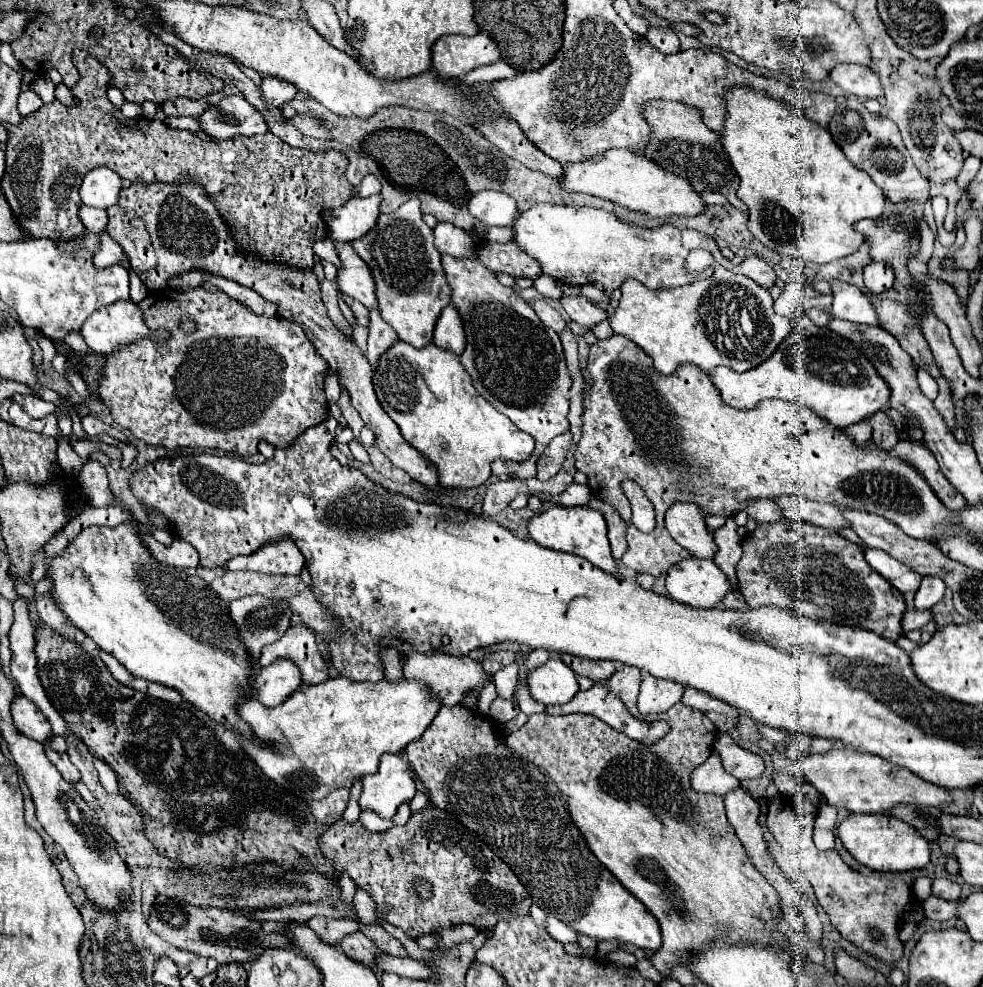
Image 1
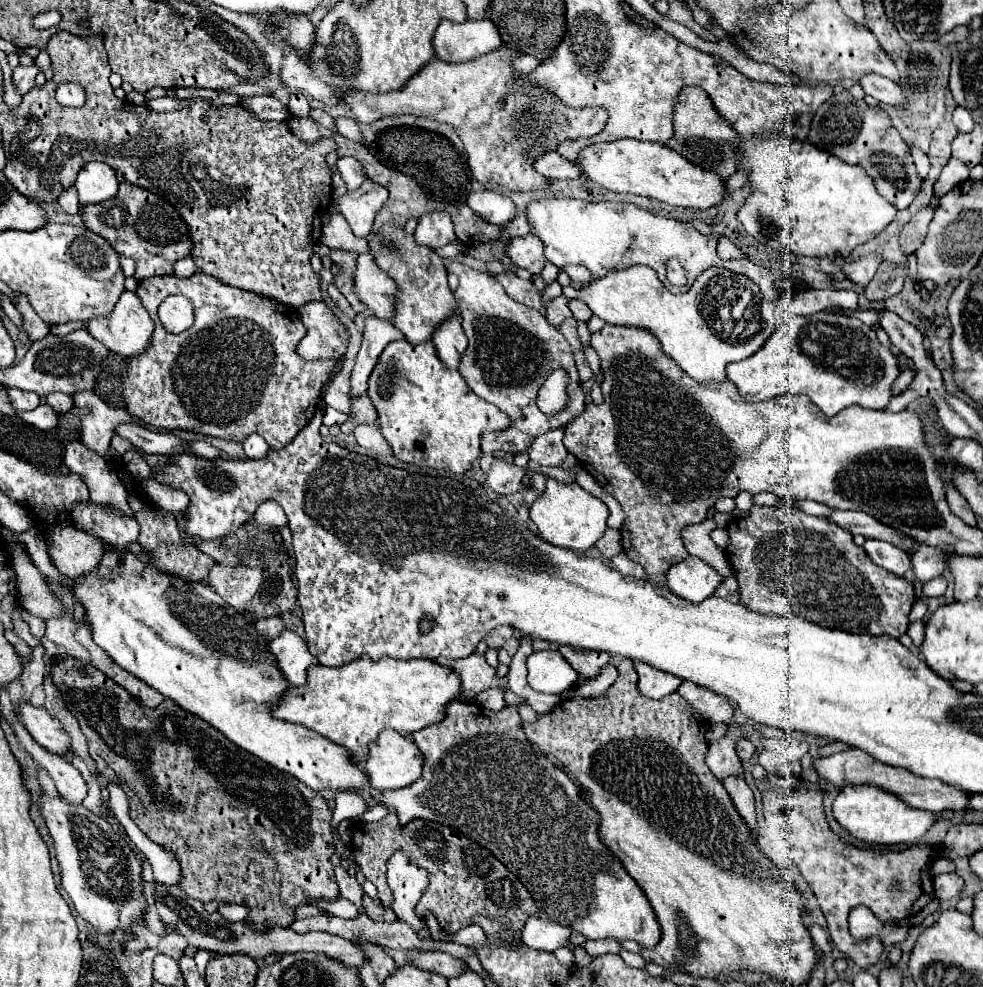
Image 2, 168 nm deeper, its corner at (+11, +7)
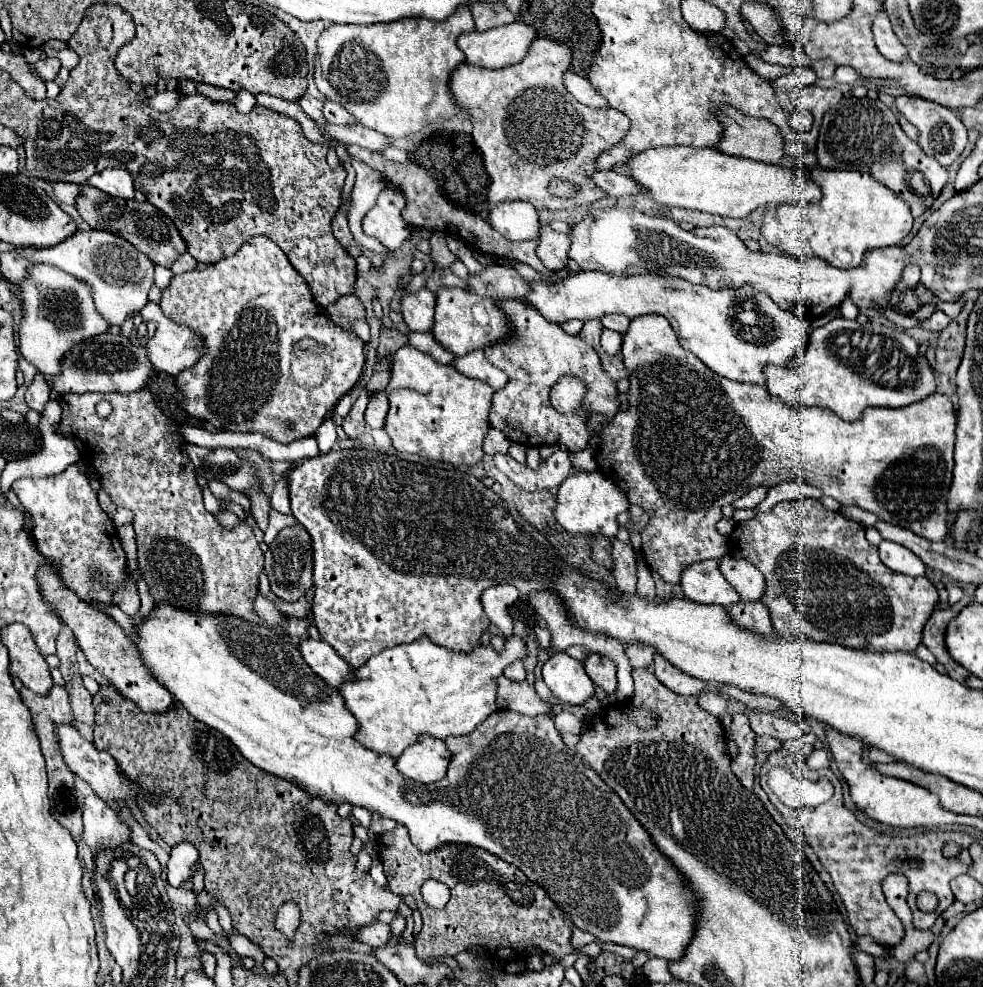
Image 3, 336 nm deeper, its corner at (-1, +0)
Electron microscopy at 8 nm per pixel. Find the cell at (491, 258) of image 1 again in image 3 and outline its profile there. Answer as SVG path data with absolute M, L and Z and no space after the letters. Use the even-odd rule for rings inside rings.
M548 225L540 227L540 239L538 239L538 257L542 259L542 263L552 269L552 271L560 271L568 265L568 249L570 249L570 237L564 233L558 233L554 229L550 229Z

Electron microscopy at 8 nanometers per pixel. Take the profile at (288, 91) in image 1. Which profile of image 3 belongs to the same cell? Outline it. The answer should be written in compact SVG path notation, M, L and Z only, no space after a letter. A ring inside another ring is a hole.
M468 7L456 9L456 13L452 17L448 17L448 21L440 21L440 23L428 21L428 19L422 19L422 17L414 17L414 19L404 19L404 21L392 21L388 25L328 25L318 39L318 55L316 55L316 63L314 63L314 67L316 67L314 69L314 81L316 81L318 89L326 95L326 99L332 99L334 103L340 103L346 111L350 111L360 121L360 125L370 127L374 131L380 131L380 133L384 133L388 137L394 137L394 139L396 137L408 137L408 135L420 131L422 127L426 127L430 123L442 123L442 121L460 113L460 105L452 97L448 83L450 83L450 73L460 63L464 63L464 53L458 49L456 39L466 31L474 31L474 19L472 19L472 13L470 13Z

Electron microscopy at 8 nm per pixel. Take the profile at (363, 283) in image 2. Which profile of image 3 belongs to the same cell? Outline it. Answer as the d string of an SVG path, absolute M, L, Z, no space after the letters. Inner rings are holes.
M422 287L416 293L404 293L400 311L410 331L422 331L422 333L432 331L434 305L436 305L436 295L426 287Z

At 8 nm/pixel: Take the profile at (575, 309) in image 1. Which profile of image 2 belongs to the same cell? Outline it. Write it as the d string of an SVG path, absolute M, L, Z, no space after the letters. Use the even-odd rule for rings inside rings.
M570 300L568 302L568 308L572 310L572 314L574 314L574 318L576 320L584 320L584 322L588 322L588 318L592 316L592 310L582 302L582 300Z

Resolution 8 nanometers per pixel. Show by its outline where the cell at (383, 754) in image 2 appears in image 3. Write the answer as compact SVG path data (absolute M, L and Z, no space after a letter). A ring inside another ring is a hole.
M426 735L396 759L396 767L404 777L420 783L436 783L446 777L450 759L452 753L448 745L442 739Z

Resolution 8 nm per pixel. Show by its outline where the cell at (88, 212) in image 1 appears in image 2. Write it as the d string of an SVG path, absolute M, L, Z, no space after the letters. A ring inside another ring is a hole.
M74 188L64 190L64 194L58 198L58 204L60 204L60 206L62 206L62 210L64 210L64 212L68 212L68 214L78 214L78 210L80 210L78 194L76 194L76 190L74 190Z

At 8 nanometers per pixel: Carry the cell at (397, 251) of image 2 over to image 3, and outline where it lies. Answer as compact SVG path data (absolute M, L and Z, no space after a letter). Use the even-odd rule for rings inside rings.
M442 287L436 291L436 321L432 329L436 341L450 349L456 357L462 357L470 351L490 347L512 337L510 321L494 299L474 295L458 287Z

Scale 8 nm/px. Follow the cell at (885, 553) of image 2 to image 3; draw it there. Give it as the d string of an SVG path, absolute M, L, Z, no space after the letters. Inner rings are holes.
M882 541L878 545L880 549L880 559L886 567L890 567L896 573L910 575L910 577L920 577L926 571L926 565L916 557L910 549L904 549L902 545L896 545L892 541Z

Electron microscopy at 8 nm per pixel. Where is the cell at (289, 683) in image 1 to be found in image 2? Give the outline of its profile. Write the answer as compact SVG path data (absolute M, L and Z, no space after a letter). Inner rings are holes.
M286 630L278 638L270 640L268 648L274 654L278 670L284 674L288 686L304 686L306 670L318 664L318 660L308 652L306 642L292 630Z

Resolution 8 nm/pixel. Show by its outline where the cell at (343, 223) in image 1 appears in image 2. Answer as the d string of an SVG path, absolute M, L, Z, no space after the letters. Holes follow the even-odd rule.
M366 180L358 190L346 192L332 200L330 214L342 214L356 236L368 236L372 222L388 198L388 190L372 180Z

